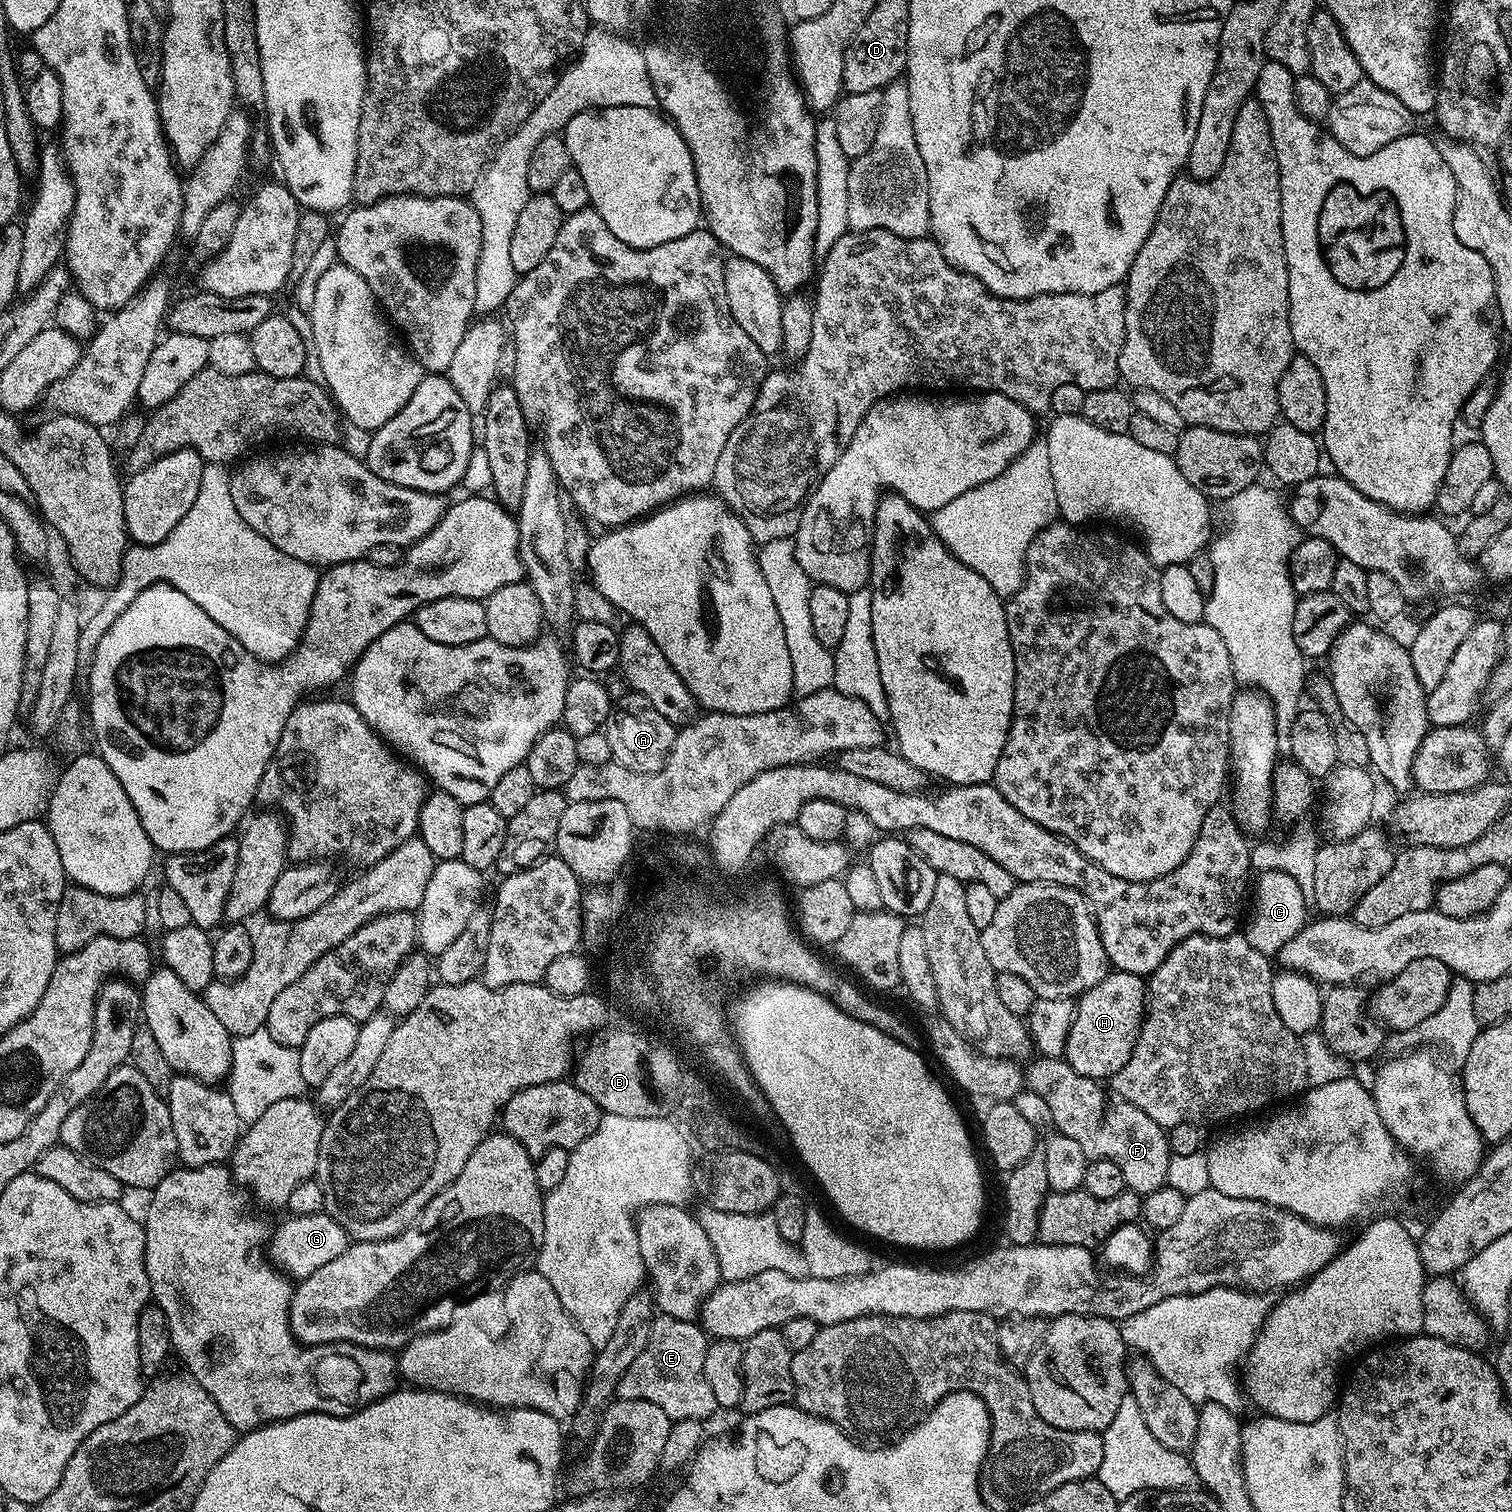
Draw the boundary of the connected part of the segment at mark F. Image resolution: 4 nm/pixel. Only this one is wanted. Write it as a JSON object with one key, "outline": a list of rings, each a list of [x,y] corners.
{"outline":[[[1040,1056],[1026,1068],[1026,1084],[1034,1094],[1042,1094],[1050,1114],[1054,1114],[1057,1133],[1074,1138],[1082,1146],[1088,1158],[1109,1160],[1122,1170],[1127,1191],[1137,1192],[1141,1198],[1165,1187],[1172,1151],[1168,1148],[1165,1128],[1150,1114],[1142,1114],[1138,1106],[1127,1102],[1115,1102],[1104,1112],[1104,1092],[1099,1083],[1074,1070],[1067,1060],[1058,1056]]]}

